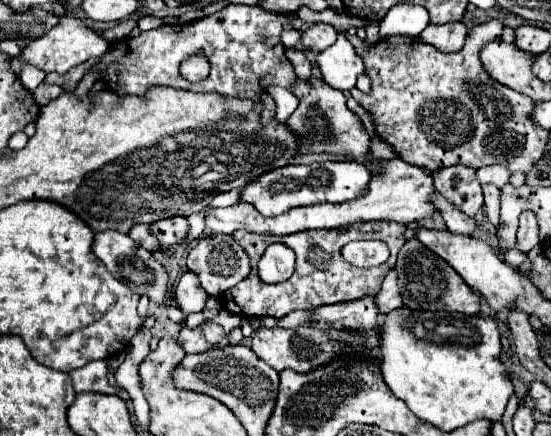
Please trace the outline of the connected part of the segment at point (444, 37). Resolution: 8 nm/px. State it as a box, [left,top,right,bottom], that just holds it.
[420,23,468,51]

